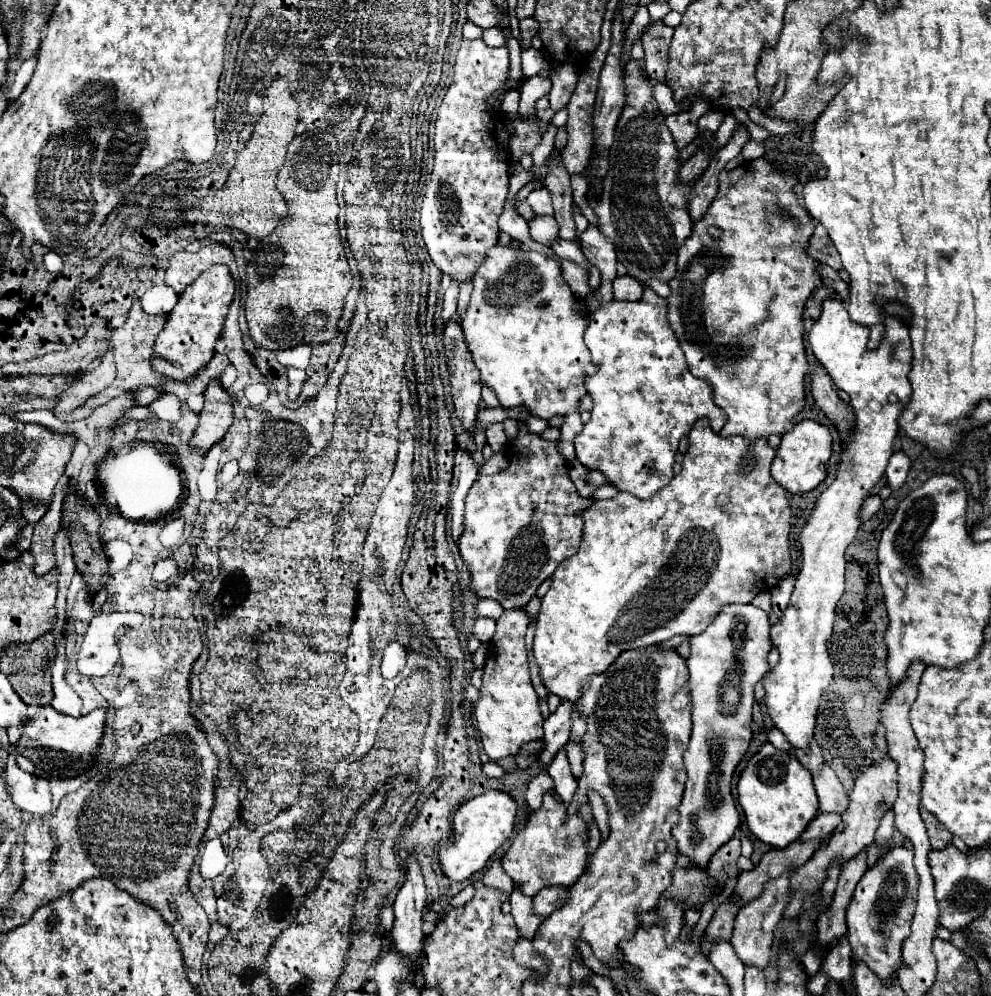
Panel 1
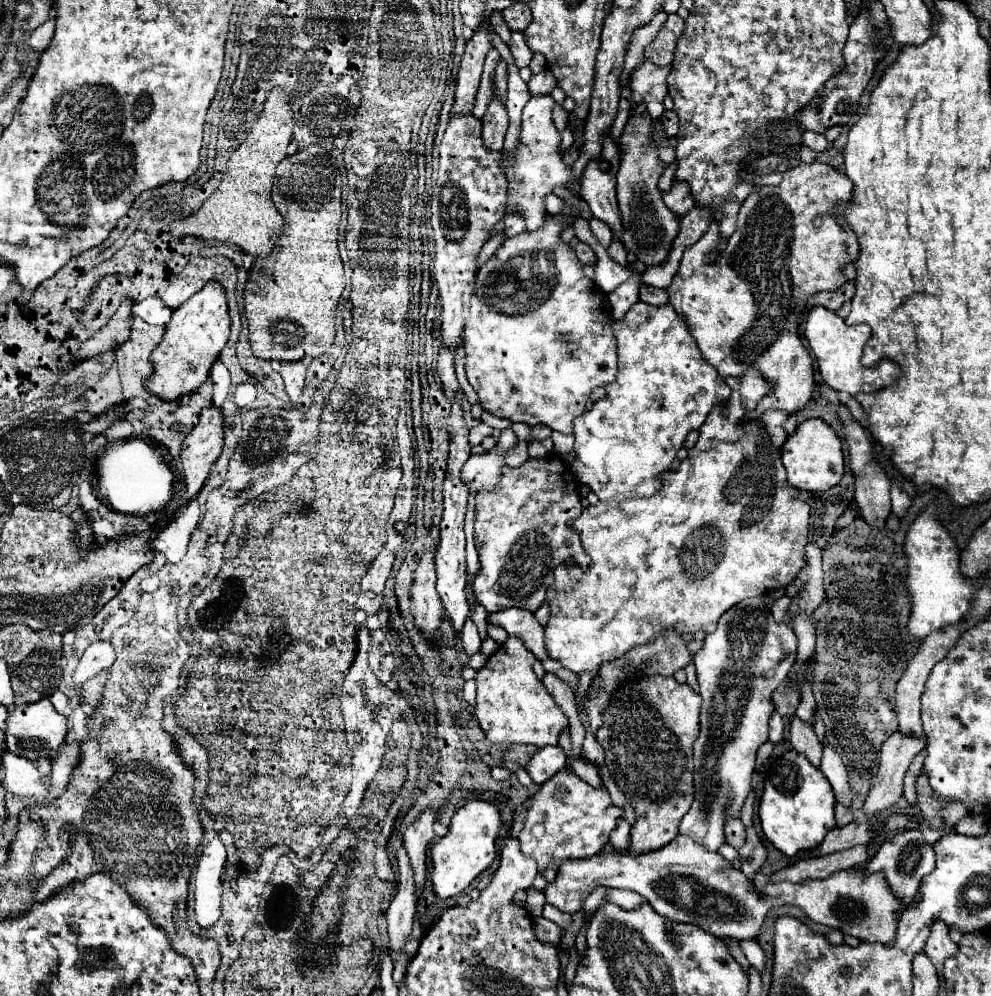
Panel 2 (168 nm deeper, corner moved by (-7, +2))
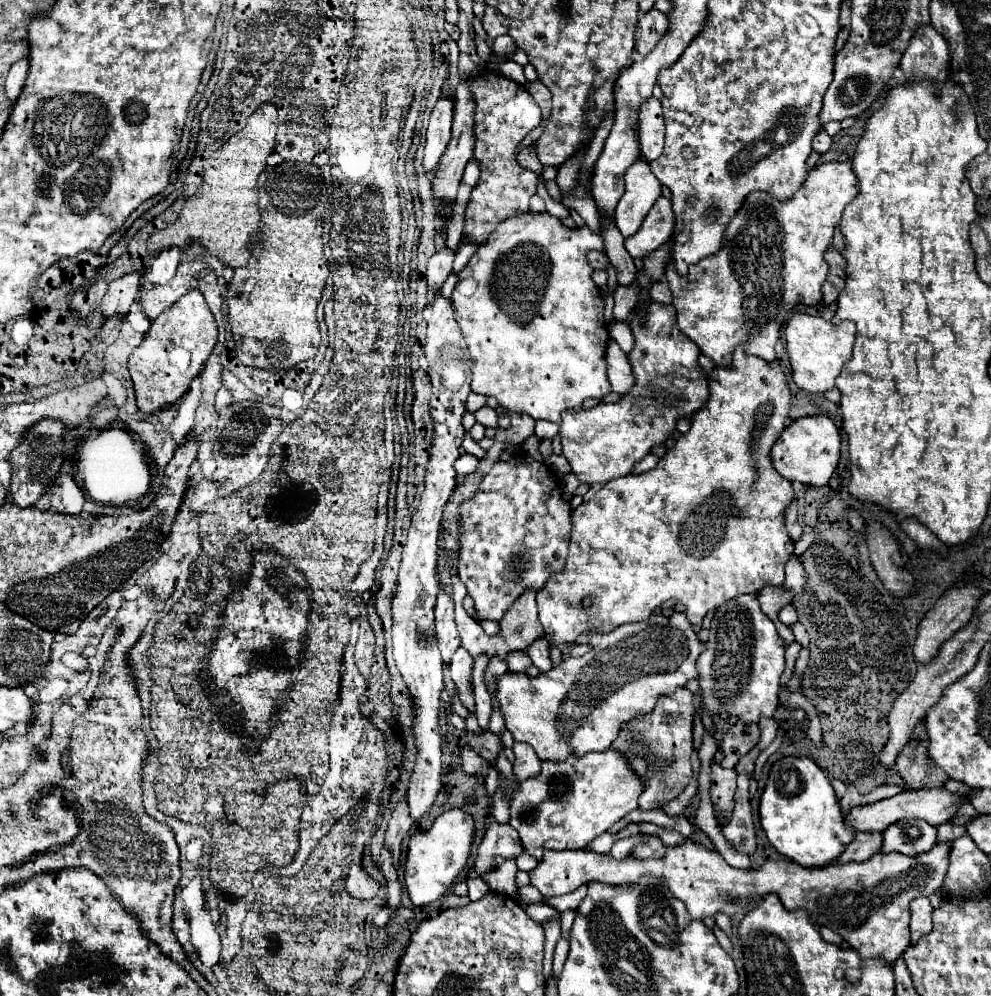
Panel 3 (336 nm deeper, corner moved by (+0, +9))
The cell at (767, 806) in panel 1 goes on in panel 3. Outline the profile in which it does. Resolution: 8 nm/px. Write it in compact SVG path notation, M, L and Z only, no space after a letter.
M782 757L772 765L764 793L760 797L760 823L774 849L802 867L828 865L854 839L854 831L844 825L844 817L830 781L824 777L822 769L810 757Z

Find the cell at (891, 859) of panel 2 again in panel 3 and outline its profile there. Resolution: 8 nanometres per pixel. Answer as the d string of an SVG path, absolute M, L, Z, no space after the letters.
M922 819L896 821L884 831L880 853L904 853L918 855L930 851L936 843L936 827Z

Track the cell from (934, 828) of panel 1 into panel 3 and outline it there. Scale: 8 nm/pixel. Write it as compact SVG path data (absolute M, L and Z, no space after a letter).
M922 721L916 725L910 743L902 749L900 757L896 759L896 771L906 783L906 787L914 791L944 787L944 783L948 781L948 775L944 775L940 767L932 765L928 757L928 735Z

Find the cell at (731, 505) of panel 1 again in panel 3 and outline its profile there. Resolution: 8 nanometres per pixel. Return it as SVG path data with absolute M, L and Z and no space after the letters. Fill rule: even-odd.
M746 355L740 363L732 363L730 367L714 367L708 373L708 385L710 385L710 399L692 415L692 425L686 433L680 435L680 439L674 443L674 447L668 449L668 453L658 461L658 465L652 471L646 473L630 473L620 479L608 481L590 501L582 501L574 511L572 511L572 533L570 533L570 551L568 551L568 561L564 571L550 575L548 583L536 593L536 603L538 603L538 617L544 627L544 633L550 637L550 643L554 647L560 647L564 655L584 655L592 647L590 645L578 645L576 637L580 633L606 633L612 631L618 625L624 625L628 621L642 621L648 619L654 609L670 599L684 603L686 605L686 617L692 625L700 625L706 613L714 611L728 599L734 599L736 595L742 593L756 593L764 585L782 585L784 581L784 563L794 551L794 541L790 539L786 527L784 527L784 511L788 509L788 503L794 499L794 489L788 479L784 479L772 465L770 451L776 439L780 437L782 429L788 423L788 411L790 411L790 389L784 371L780 369L778 361L766 363L760 357ZM590 599L592 605L584 607L582 601Z

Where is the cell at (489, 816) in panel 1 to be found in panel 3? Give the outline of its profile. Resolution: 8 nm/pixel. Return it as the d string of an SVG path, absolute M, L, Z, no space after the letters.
M460 807L442 813L428 831L414 833L410 837L408 857L404 863L404 885L408 889L412 903L422 907L442 897L458 879L458 875L466 869L472 845L474 845L474 817Z

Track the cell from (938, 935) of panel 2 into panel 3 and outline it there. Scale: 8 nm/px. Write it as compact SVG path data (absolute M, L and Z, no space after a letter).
M918 897L910 903L910 933L912 933L912 943L918 943L918 939L926 933L932 931L932 911L934 907L930 905L928 897Z

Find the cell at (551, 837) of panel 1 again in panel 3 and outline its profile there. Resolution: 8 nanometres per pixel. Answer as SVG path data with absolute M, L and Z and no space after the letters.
M612 749L580 759L572 755L560 763L544 761L538 777L520 783L520 791L510 803L510 825L520 833L524 851L536 859L542 859L546 849L584 849L596 835L636 809L642 791L642 781Z

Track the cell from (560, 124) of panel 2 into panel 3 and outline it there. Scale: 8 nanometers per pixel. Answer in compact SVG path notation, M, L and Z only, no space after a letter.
M536 141L534 143L530 143L528 147L524 147L520 153L518 153L518 163L524 167L524 169L530 169L530 171L534 171L537 175L540 175L543 172L543 166L540 161L536 161L536 155L534 155L534 151L536 151Z

